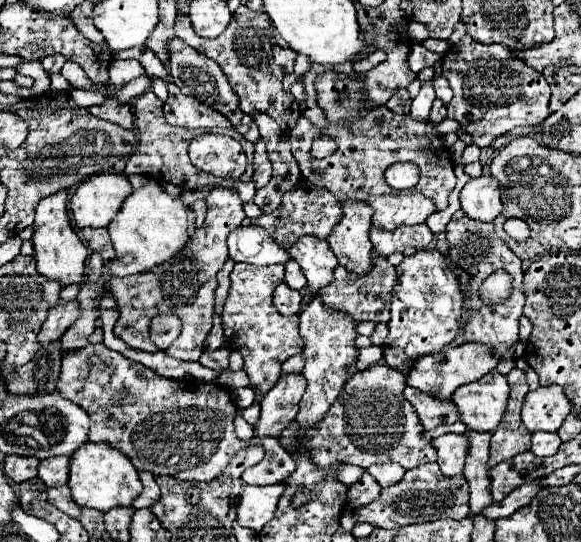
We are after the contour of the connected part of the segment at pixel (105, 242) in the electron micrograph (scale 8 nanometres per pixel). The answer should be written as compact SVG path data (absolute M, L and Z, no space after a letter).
M84 228L82 234L84 234L90 250L100 252L102 258L104 258L104 264L110 264L112 258L114 258L114 248L112 248L110 236L108 236L108 230L106 230L106 228L98 228L98 230L94 230L94 228Z

